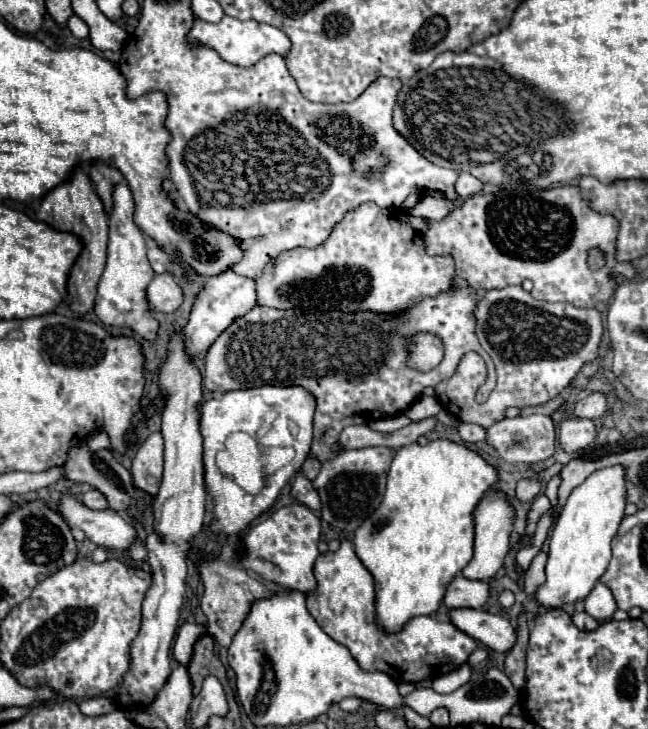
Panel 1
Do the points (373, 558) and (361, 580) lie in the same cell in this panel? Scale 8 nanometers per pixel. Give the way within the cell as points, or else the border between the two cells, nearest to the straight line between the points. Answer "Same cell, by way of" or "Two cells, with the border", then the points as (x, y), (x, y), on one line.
Two cells, with the border (350, 538), (357, 557), (365, 566), (365, 569), (373, 576), (375, 621), (383, 631), (387, 633), (400, 633), (412, 618), (433, 615)

